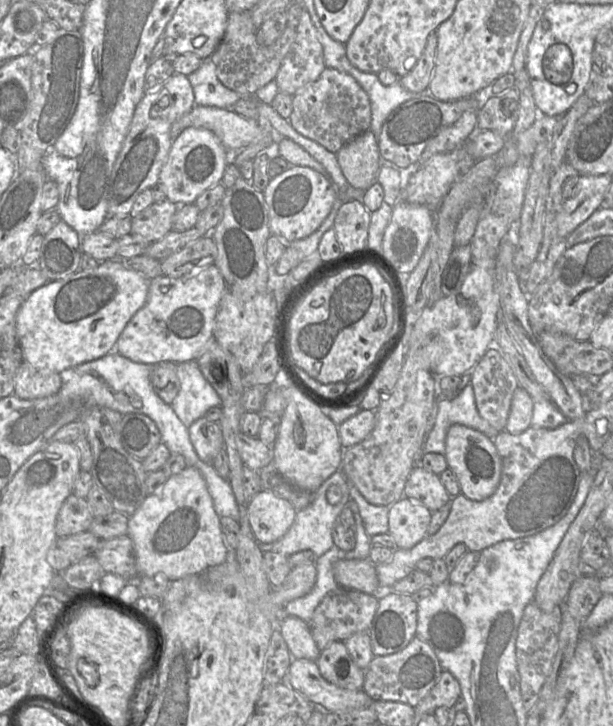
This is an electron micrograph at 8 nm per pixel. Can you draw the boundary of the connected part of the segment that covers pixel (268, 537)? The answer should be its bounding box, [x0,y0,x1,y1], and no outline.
[247,490,297,543]

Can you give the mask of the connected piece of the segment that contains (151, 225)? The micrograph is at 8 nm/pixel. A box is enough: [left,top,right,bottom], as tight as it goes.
[131,200,178,242]

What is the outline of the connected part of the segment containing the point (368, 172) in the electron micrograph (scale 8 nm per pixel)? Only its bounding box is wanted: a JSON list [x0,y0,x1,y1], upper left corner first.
[336,130,381,191]

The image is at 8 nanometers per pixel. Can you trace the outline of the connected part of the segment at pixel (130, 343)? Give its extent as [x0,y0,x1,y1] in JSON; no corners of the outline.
[114,265,226,364]

